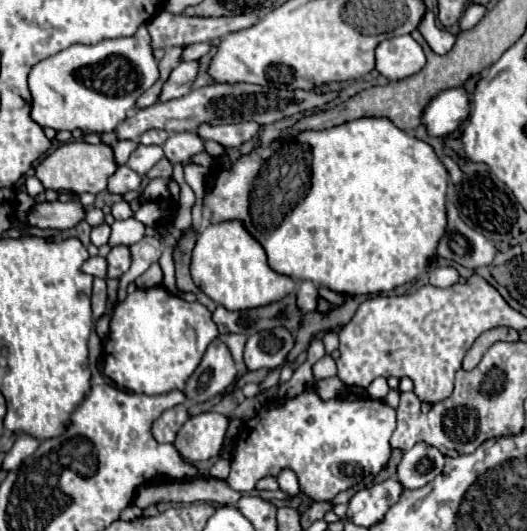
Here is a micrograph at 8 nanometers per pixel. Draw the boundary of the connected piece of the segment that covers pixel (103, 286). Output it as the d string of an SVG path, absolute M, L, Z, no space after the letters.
M94 278L91 296L93 318L97 319L105 314L107 307L107 284L105 279Z

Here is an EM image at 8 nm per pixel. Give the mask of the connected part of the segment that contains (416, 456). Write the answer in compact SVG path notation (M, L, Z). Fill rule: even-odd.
M417 443L413 449L405 451L399 467L397 467L397 479L405 489L417 489L435 479L443 471L445 457L439 449Z

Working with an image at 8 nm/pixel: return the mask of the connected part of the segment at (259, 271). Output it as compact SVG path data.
M237 219L209 223L209 227L199 235L193 249L191 277L205 295L229 311L263 307L265 303L275 303L277 299L291 295L295 289L295 281L289 275L281 275L267 265L265 249Z

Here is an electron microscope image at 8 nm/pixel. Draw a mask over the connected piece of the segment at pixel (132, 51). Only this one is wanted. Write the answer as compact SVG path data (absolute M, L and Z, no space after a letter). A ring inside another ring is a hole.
M139 27L137 35L125 39L107 39L97 45L71 45L31 69L31 117L41 127L55 131L81 129L85 133L111 133L125 121L127 113L135 109L137 99L157 79L157 59L153 57L147 27Z

